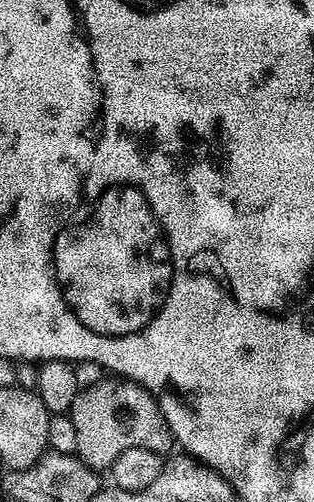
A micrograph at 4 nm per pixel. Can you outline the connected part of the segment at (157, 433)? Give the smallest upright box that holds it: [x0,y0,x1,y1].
[68,376,175,472]

